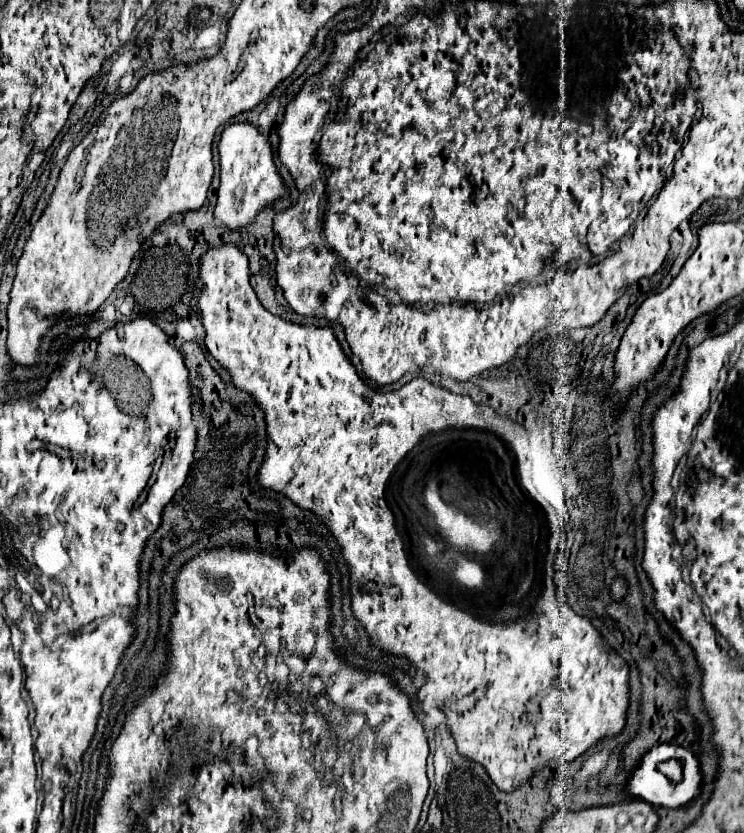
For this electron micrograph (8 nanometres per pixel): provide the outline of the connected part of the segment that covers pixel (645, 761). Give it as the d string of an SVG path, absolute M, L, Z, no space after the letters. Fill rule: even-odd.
M669 742L657 744L647 754L643 754L643 758L639 760L635 770L629 774L629 778L623 784L623 792L627 796L637 798L637 800L645 800L645 802L649 802L653 806L665 806L665 808L679 808L679 806L687 804L689 800L693 800L699 794L699 788L701 788L701 774L699 774L697 756L691 750L681 748L677 744L669 744ZM665 760L681 760L683 762L681 782L673 784L667 776L663 776L663 772L659 770L659 762L665 762Z

